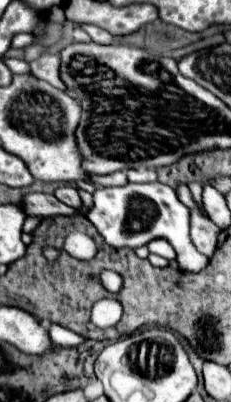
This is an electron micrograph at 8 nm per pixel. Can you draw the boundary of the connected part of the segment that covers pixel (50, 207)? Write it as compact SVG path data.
M26 194L20 202L20 206L24 208L26 216L40 216L40 218L48 218L48 216L56 216L56 214L64 214L64 216L72 216L78 214L74 208L58 202L52 194Z

